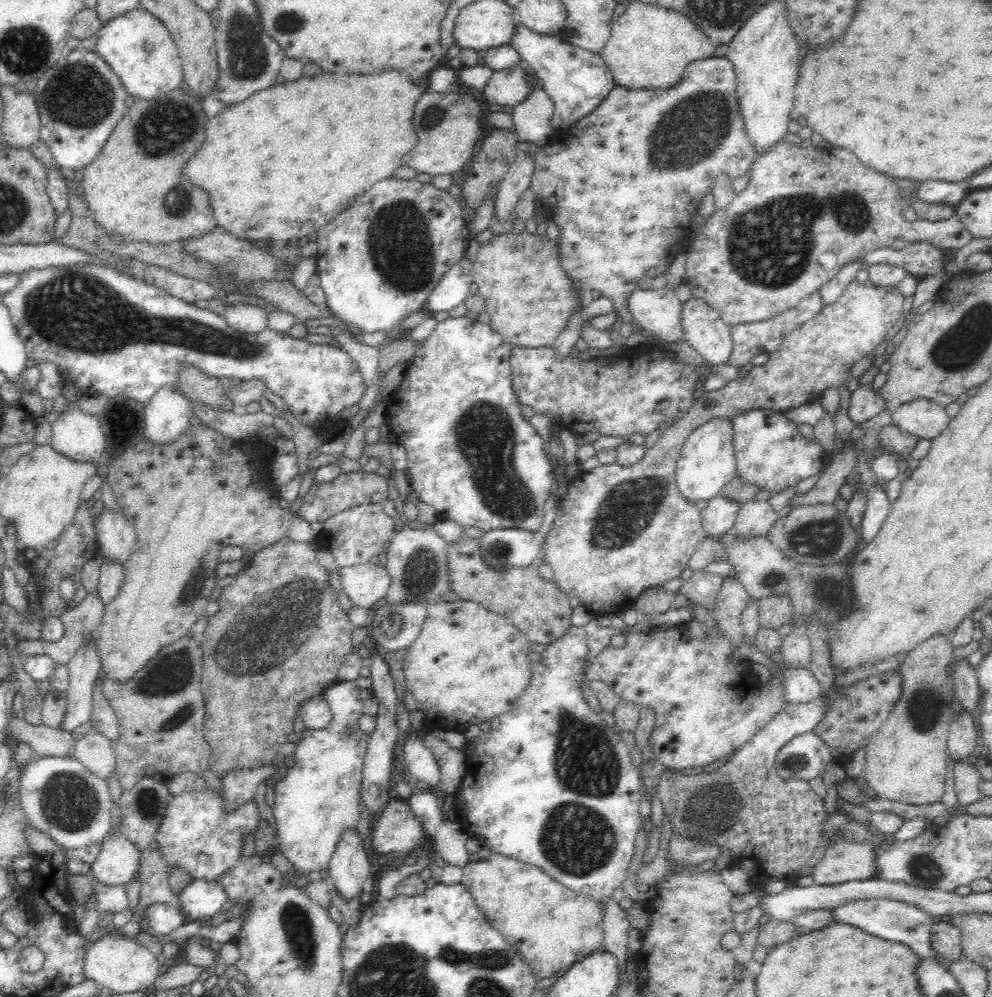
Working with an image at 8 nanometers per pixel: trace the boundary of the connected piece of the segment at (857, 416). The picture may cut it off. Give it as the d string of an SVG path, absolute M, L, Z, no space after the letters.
M860 385L851 393L847 414L856 427L886 409L880 393L868 385Z

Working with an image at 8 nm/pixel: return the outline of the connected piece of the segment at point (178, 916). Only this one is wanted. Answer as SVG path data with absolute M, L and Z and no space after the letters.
M156 902L141 911L148 921L149 932L157 936L166 936L186 923L185 916L170 902Z

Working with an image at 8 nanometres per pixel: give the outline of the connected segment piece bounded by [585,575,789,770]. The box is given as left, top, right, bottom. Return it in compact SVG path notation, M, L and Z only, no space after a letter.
M735 575L726 576L726 578L722 580L720 588L718 588L718 594L716 594L716 598L714 598L714 602L712 602L712 608L708 608L709 613L713 616L714 625L712 627L708 627L704 622L700 622L704 625L704 627L706 627L706 632L704 632L704 636L702 636L702 638L698 638L691 634L689 631L689 623L680 624L680 626L676 626L676 628L665 630L658 629L657 627L648 627L646 630L639 633L627 634L626 644L624 644L624 646L615 647L608 644L608 646L606 648L604 647L603 650L594 657L591 663L587 666L585 676L588 681L599 680L605 682L612 688L612 690L614 690L616 696L618 696L621 700L626 700L627 702L636 704L641 708L654 709L655 726L651 733L648 746L650 746L651 752L653 752L654 761L659 762L664 767L676 770L682 770L684 768L701 768L715 763L716 761L720 761L725 757L729 757L736 750L739 750L740 745L743 745L746 741L754 738L754 736L756 736L756 734L758 734L764 726L768 726L768 724L772 722L772 718L776 718L776 714L780 714L782 709L784 709L784 706L788 704L788 701L786 701L786 695L784 695L783 672L786 669L789 669L789 666L787 666L787 664L783 661L781 646L778 646L778 648L776 648L770 656L767 656L766 654L766 657L771 659L773 668L775 668L774 673L772 673L771 669L769 669L771 677L766 683L768 686L762 686L763 684L759 681L758 677L756 677L756 675L754 675L750 670L752 660L745 659L739 652L743 644L755 646L754 640L745 640L745 632L741 621L742 612L748 606L750 600L752 600L751 596Z

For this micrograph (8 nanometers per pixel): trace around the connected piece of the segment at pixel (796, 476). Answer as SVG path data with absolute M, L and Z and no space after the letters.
M752 408L730 419L737 474L760 490L776 494L791 486L795 488L800 480L816 474L828 462L830 453L824 451L817 440L804 438L798 431L798 424L781 411Z

